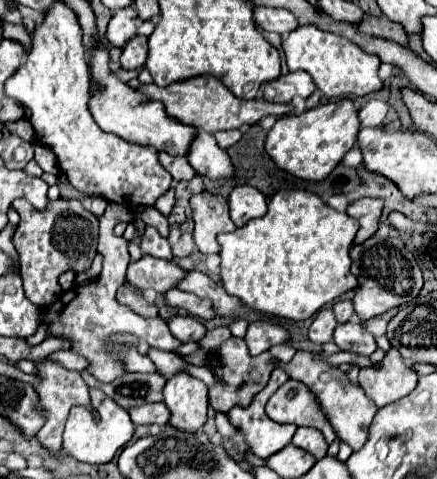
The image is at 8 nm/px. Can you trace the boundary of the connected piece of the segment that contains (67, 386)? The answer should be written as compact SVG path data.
M43 359L39 363L35 363L37 367L37 377L41 379L41 383L35 387L39 401L37 401L37 409L43 411L45 415L45 425L37 431L37 441L43 449L47 449L51 455L59 457L61 455L61 433L69 415L69 409L75 405L89 405L89 387L87 383L81 379L81 373L77 371L69 371L63 365L59 365L57 361L51 359Z

